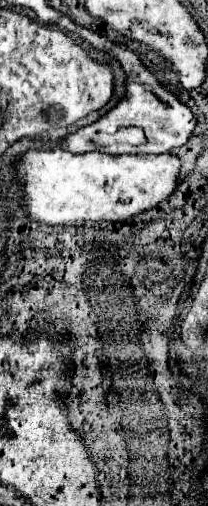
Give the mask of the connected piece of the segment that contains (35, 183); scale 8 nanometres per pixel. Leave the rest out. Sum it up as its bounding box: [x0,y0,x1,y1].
[16,149,180,225]

